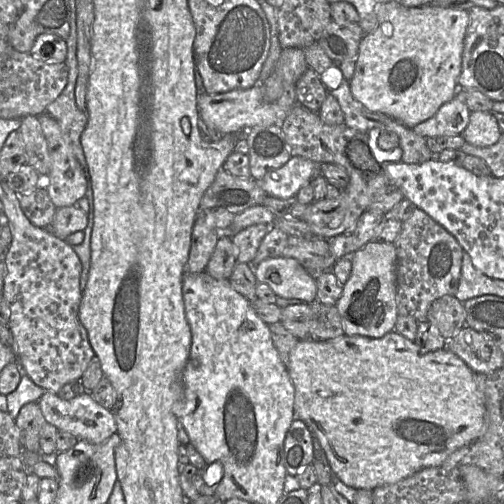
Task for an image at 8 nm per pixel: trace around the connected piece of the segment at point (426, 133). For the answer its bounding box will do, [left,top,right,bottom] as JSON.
[412,96,471,138]

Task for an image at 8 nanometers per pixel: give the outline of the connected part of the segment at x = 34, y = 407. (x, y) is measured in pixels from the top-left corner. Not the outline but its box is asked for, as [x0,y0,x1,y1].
[15,403,48,452]

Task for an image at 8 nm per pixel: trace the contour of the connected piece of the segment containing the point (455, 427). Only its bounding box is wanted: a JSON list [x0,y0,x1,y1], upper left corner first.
[286,330,486,490]

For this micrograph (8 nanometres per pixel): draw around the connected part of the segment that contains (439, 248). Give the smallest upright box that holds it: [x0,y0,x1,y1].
[394,207,464,322]

